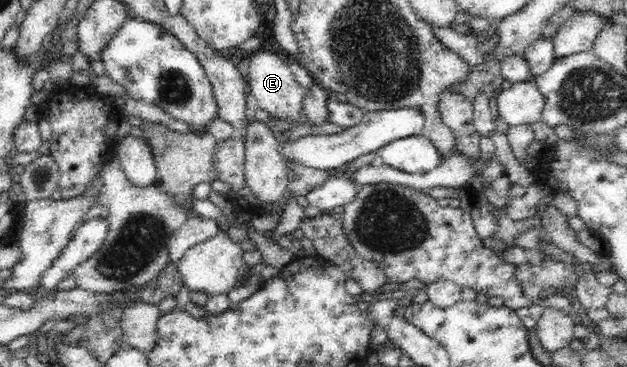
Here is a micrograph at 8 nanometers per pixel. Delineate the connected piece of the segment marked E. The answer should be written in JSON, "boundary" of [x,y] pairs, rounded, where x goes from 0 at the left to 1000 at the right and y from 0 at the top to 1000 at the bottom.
{"boundary":[[[408,139],[404,166],[397,166],[397,221],[399,253],[410,270],[411,292],[429,308],[431,319],[439,322],[472,322],[478,275],[483,264],[483,240],[472,221],[464,188],[458,183],[455,166],[448,166],[435,144],[411,144]]]}

